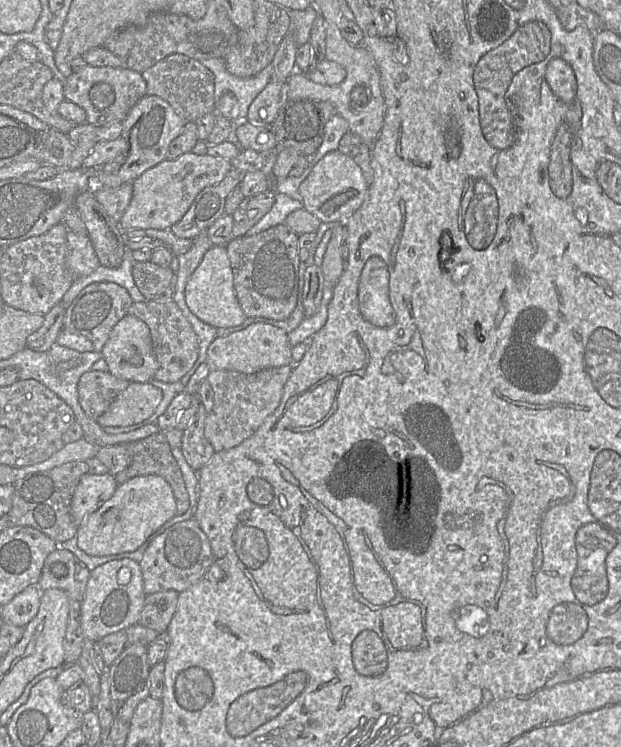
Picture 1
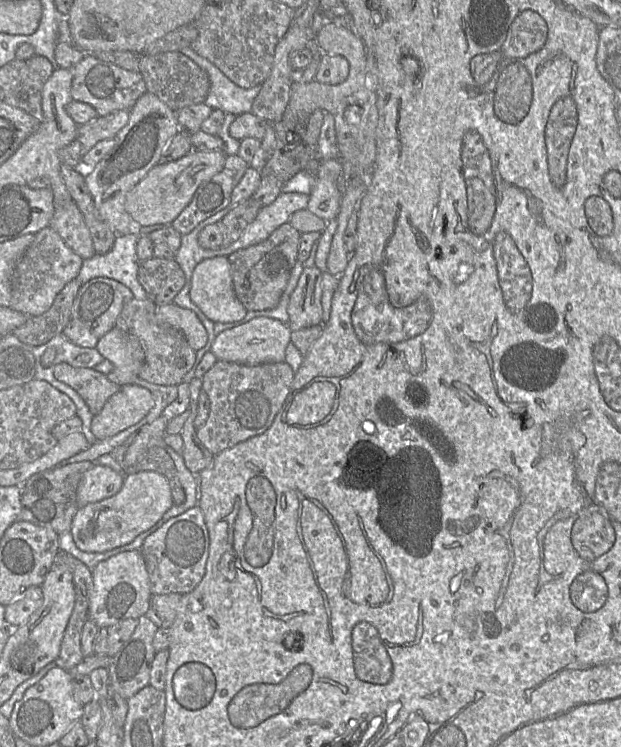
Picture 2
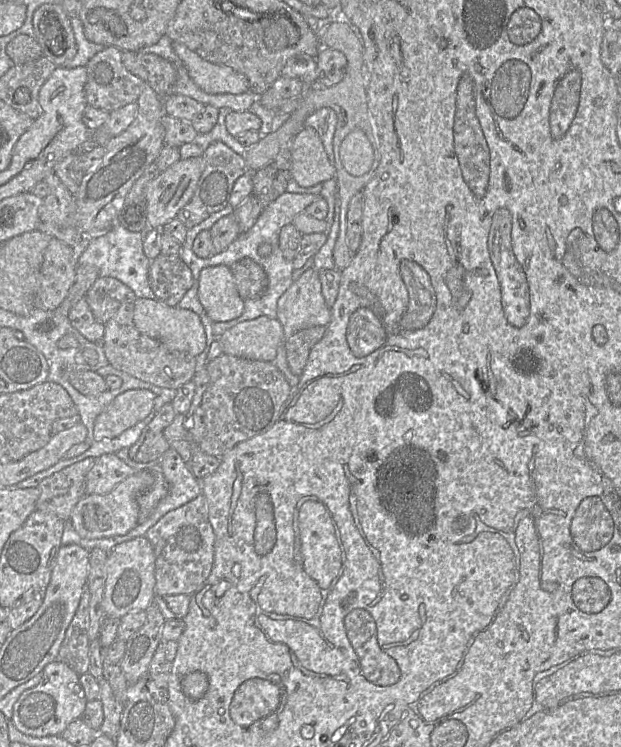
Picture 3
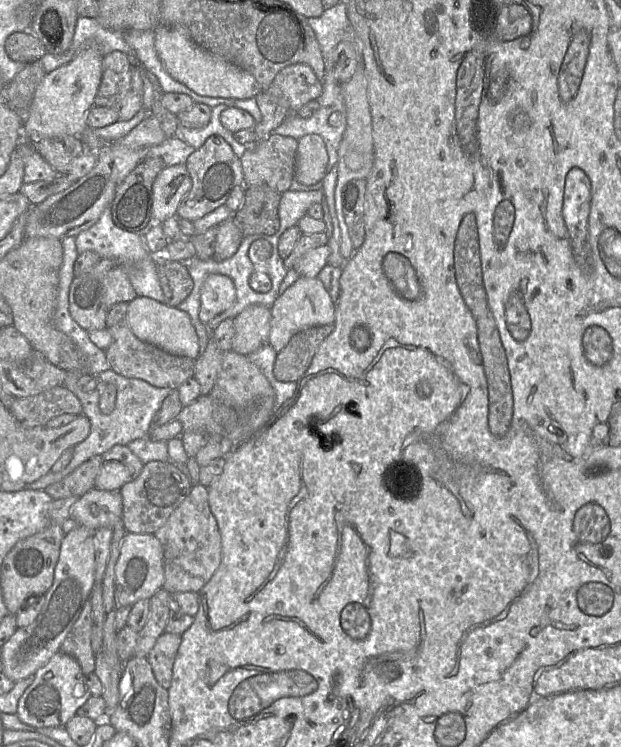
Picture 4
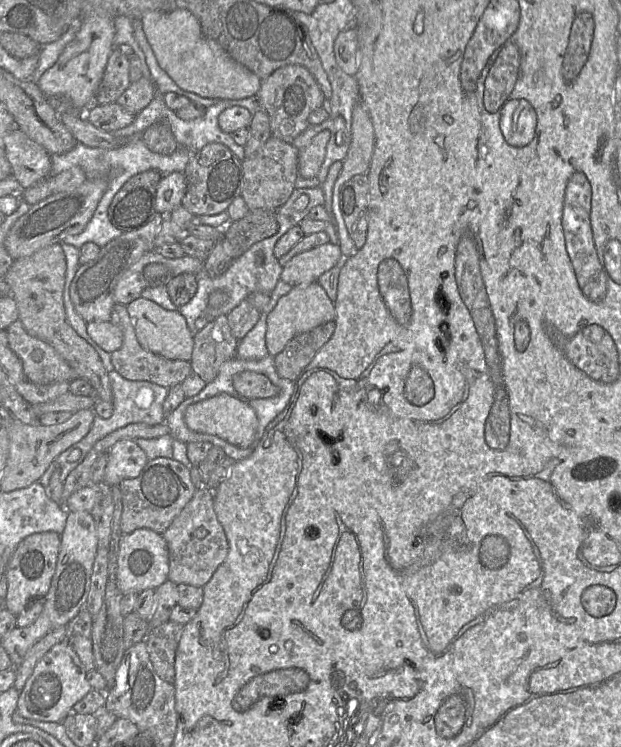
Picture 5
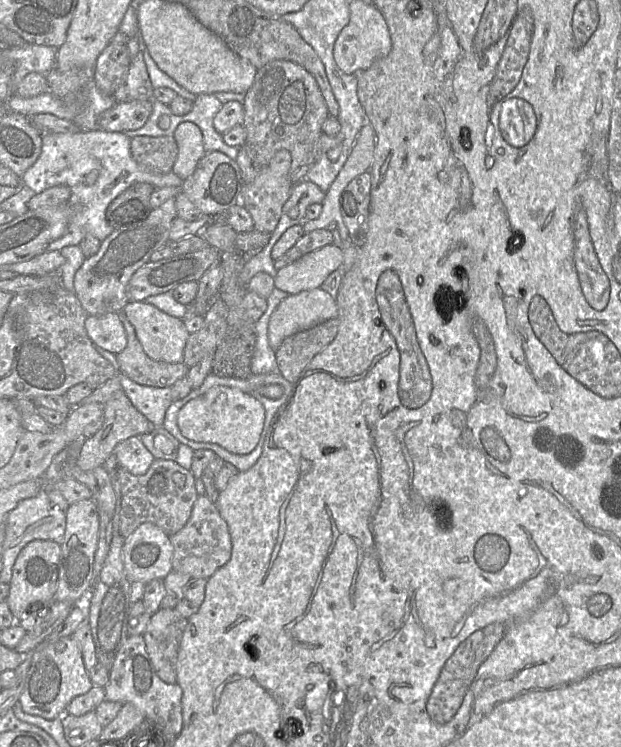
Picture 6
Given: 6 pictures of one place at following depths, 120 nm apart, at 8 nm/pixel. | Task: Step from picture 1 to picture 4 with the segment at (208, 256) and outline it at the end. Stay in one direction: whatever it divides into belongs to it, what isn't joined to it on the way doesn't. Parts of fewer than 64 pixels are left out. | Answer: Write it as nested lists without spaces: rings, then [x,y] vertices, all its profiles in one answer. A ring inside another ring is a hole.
[[[211,274],[203,283],[200,295],[199,318],[208,324],[214,317],[229,309],[236,300],[236,289],[231,278]]]

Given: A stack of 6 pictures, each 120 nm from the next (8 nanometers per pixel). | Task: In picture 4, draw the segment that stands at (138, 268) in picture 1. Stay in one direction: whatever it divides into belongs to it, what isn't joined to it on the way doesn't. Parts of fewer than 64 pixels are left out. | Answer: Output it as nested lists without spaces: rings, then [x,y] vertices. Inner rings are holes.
[[[166,255],[156,257],[156,271],[165,301],[170,307],[178,307],[192,292],[193,279],[187,268]]]

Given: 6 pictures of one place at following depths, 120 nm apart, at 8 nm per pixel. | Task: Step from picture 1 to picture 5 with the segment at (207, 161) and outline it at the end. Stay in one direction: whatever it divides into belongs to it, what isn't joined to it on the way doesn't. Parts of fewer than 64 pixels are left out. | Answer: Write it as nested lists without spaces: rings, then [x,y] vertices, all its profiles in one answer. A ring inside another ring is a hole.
[[[172,172],[163,175],[156,190],[155,211],[163,215],[168,215],[179,207],[185,196],[186,187],[184,173]]]

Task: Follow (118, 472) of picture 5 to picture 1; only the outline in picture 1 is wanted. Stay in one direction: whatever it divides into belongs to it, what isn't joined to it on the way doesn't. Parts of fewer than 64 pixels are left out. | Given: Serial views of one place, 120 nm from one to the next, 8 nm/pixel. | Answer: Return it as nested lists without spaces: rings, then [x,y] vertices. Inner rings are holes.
[[[110,473],[84,474],[78,482],[70,504],[71,516],[76,525],[109,500],[117,486],[115,477]]]

